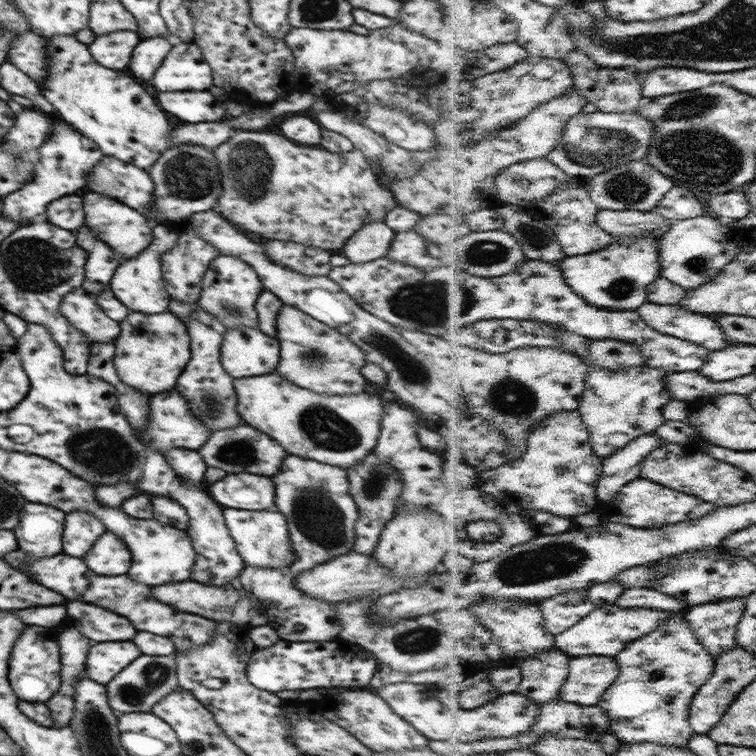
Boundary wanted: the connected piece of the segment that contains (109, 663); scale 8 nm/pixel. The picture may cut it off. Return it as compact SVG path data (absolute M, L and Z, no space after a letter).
M98 642L88 652L86 675L101 685L108 684L138 656L140 650L134 642Z

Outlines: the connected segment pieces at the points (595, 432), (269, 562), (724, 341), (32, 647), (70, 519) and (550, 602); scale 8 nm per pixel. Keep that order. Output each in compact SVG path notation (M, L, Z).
M588 365L587 393L579 411L591 428L593 444L597 453L606 460L612 454L647 434L656 433L668 422L664 407L675 398L667 386L667 370L649 365L632 367L620 372Z
M226 508L224 518L230 536L235 540L239 555L245 562L244 566L256 568L266 567L268 569L282 569L295 560L287 520L285 514L272 510L234 510Z
M650 301L638 312L648 324L658 330L687 341L697 342L710 351L724 350L734 343L717 316L692 312L681 304L663 305Z
M28 625L15 640L8 661L8 678L14 695L24 702L46 703L61 685L61 660L58 630L48 630L38 625Z
M70 512L66 515L63 528L63 553L71 557L83 558L96 542L104 534L104 526L92 518L88 512Z
M589 589L568 591L539 603L546 617L548 630L557 636L580 624L598 607L592 600Z

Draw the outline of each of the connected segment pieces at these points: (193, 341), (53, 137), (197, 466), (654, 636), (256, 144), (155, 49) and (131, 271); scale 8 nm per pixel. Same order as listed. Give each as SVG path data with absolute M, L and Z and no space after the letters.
M186 320L188 334L190 334L190 351L192 358L180 373L175 388L182 398L185 398L191 413L210 430L218 431L225 428L234 428L243 423L237 411L237 396L234 390L233 380L220 366L220 346L223 341L219 327L212 328L196 320Z
M53 116L50 134L39 147L39 159L35 164L32 182L26 184L22 190L16 190L2 198L1 215L18 222L19 227L26 226L26 220L38 214L46 214L46 206L52 200L58 200L60 196L76 194L80 188L84 188L86 184L84 176L98 160L102 160L102 151L98 145L95 145L85 134L78 134L78 130L71 124Z
M174 448L168 452L168 456L164 456L166 462L172 466L172 470L188 484L192 486L200 486L200 482L204 480L204 472L206 472L206 464L200 458L198 452L194 450L180 450Z
M687 611L673 613L671 620L661 626L657 632L651 632L644 638L632 642L617 656L623 666L623 674L603 697L600 707L607 711L610 718L610 732L624 745L632 743L660 743L680 748L689 748L695 732L690 722L690 710L699 690L715 676L717 657L698 638L688 620Z
M234 130L232 138L211 149L221 176L221 193L216 210L223 218L242 230L260 234L270 240L290 240L306 246L324 250L336 250L352 238L354 232L362 230L368 222L382 222L388 210L397 207L392 191L380 186L380 175L371 163L366 162L362 152L332 154L320 148L298 146L292 140L270 134L270 132L248 132Z
M155 36L150 40L142 40L134 52L132 52L132 60L130 60L130 72L136 78L142 80L152 80L156 68L162 64L162 60L166 58L169 50L174 45L174 41L166 39L164 36Z
M156 226L154 228L154 242L148 246L148 250L144 250L144 254L140 254L138 258L132 258L128 262L124 262L122 266L116 268L116 274L110 282L116 298L128 306L134 312L144 312L144 314L162 314L168 312L168 292L164 288L164 280L162 280L162 270L160 270L160 254L164 250L170 250L178 240L176 232L170 232L164 226Z

